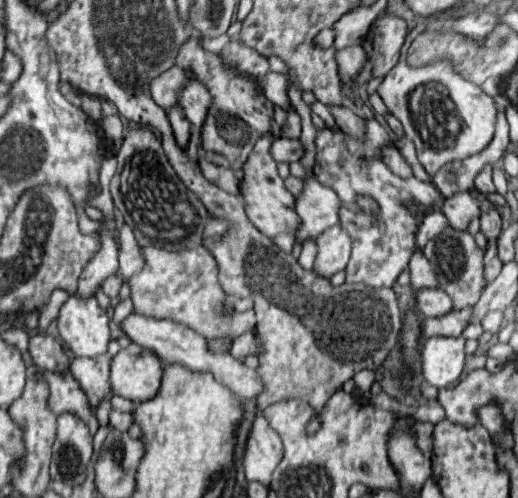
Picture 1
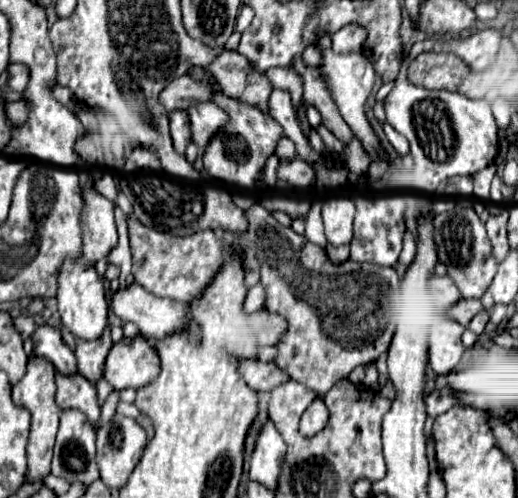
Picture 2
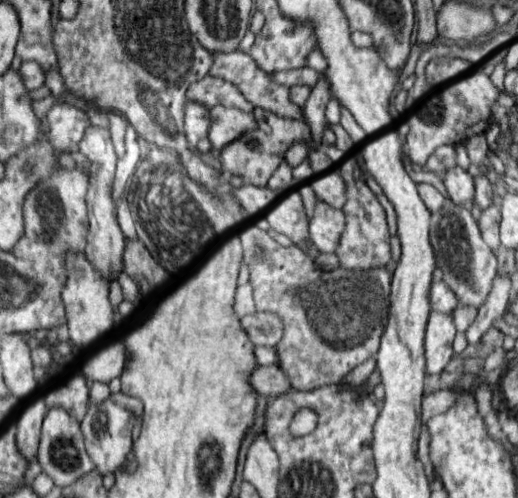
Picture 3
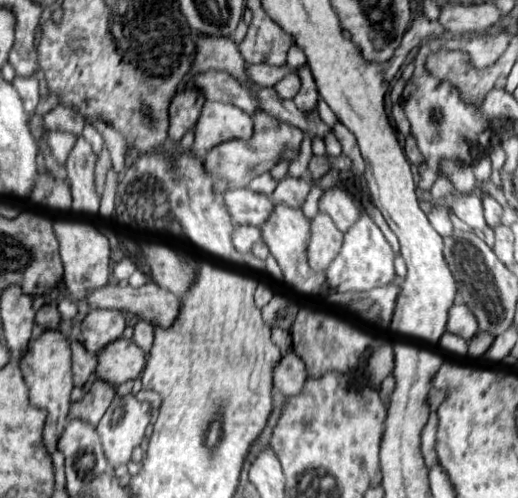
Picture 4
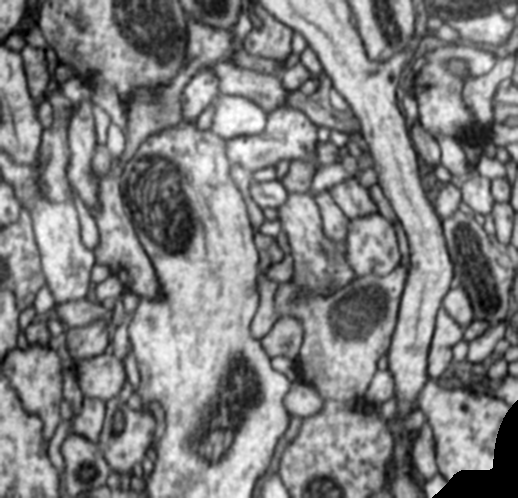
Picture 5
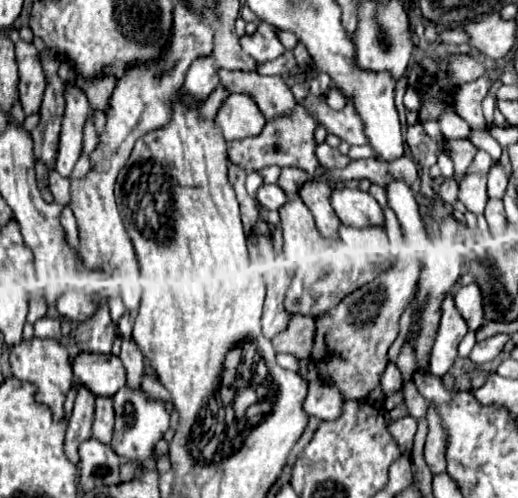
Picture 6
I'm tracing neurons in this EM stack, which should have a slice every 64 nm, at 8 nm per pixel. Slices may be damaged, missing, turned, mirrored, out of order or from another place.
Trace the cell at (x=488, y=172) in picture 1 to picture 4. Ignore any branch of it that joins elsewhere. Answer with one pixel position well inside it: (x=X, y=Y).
(x=483, y=169)

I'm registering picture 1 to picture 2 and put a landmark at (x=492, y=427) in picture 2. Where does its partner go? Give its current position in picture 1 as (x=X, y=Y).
(x=491, y=437)

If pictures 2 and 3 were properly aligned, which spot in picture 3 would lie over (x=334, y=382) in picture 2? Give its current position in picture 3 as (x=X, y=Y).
(x=324, y=384)

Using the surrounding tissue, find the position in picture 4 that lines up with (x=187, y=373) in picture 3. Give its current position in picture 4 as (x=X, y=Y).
(x=206, y=372)

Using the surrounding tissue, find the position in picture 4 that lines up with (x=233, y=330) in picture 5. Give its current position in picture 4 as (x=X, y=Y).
(x=240, y=306)

